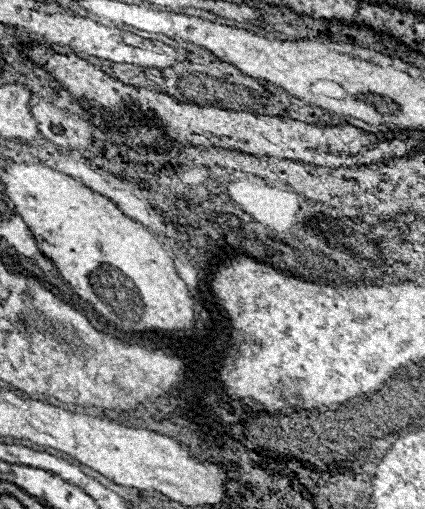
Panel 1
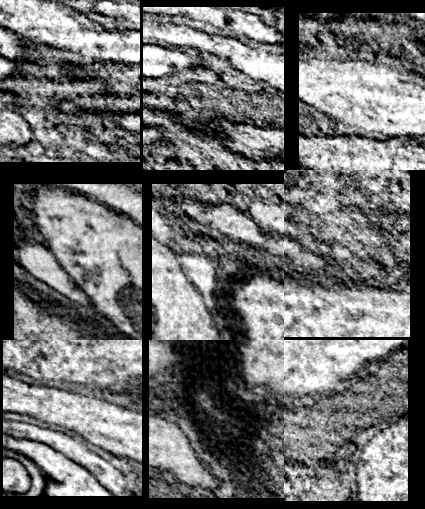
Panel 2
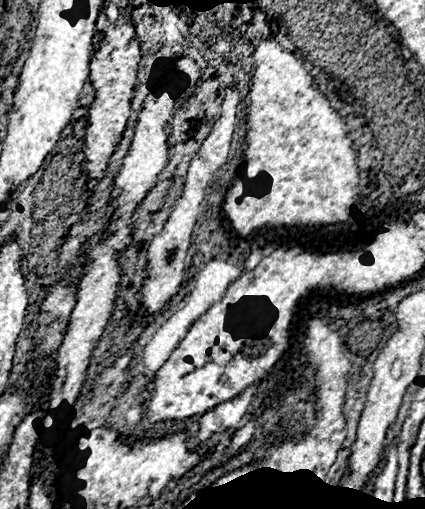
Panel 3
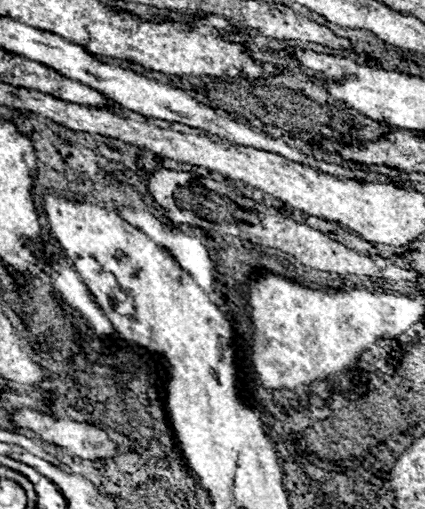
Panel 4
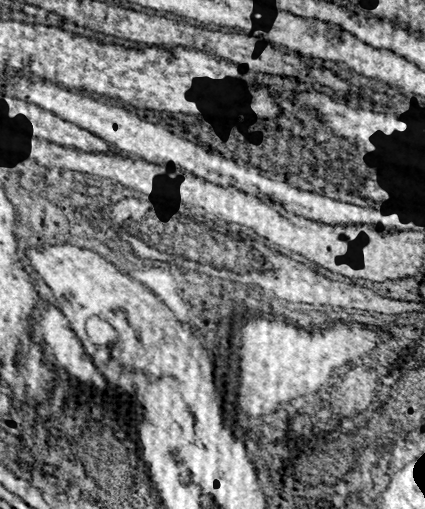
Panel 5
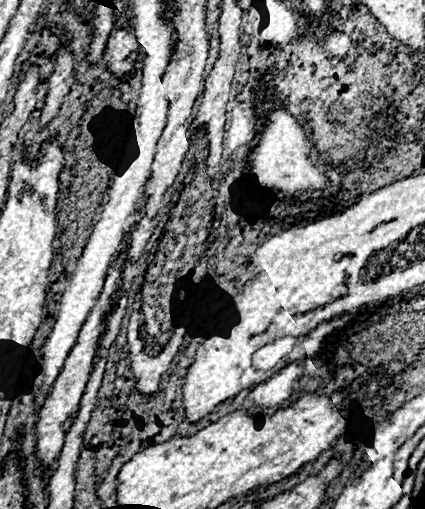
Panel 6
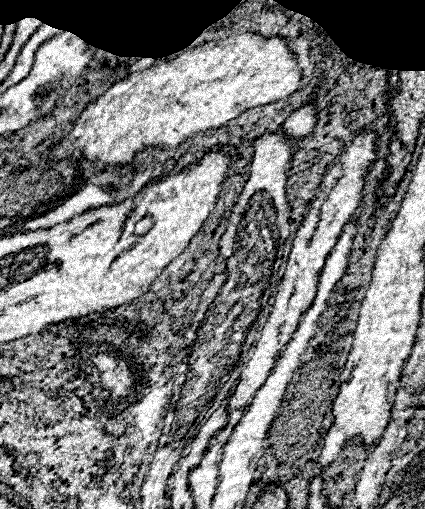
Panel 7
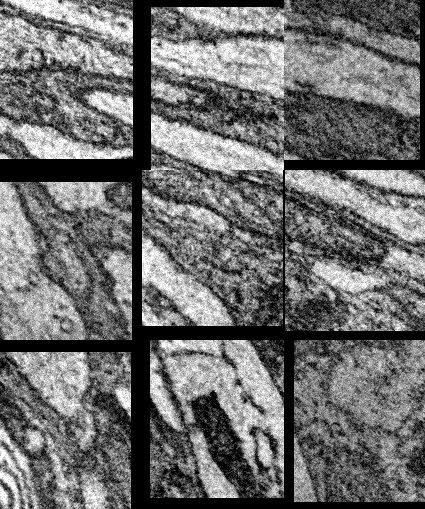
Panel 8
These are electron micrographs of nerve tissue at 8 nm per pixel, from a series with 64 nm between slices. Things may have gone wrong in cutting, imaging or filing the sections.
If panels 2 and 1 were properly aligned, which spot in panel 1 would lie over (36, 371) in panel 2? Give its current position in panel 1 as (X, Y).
(29, 385)

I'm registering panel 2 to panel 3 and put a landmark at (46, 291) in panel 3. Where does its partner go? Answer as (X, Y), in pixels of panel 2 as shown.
(169, 97)

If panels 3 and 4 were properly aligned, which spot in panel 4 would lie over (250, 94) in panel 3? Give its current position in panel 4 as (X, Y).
(380, 291)

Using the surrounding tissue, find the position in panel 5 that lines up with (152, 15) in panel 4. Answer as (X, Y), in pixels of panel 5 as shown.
(124, 50)

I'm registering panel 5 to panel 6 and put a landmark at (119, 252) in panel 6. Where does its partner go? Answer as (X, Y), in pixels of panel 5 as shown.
(207, 186)

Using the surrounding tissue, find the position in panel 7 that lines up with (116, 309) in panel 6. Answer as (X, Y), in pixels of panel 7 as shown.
(298, 250)

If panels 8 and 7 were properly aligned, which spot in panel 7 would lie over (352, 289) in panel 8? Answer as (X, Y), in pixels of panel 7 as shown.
(136, 420)

